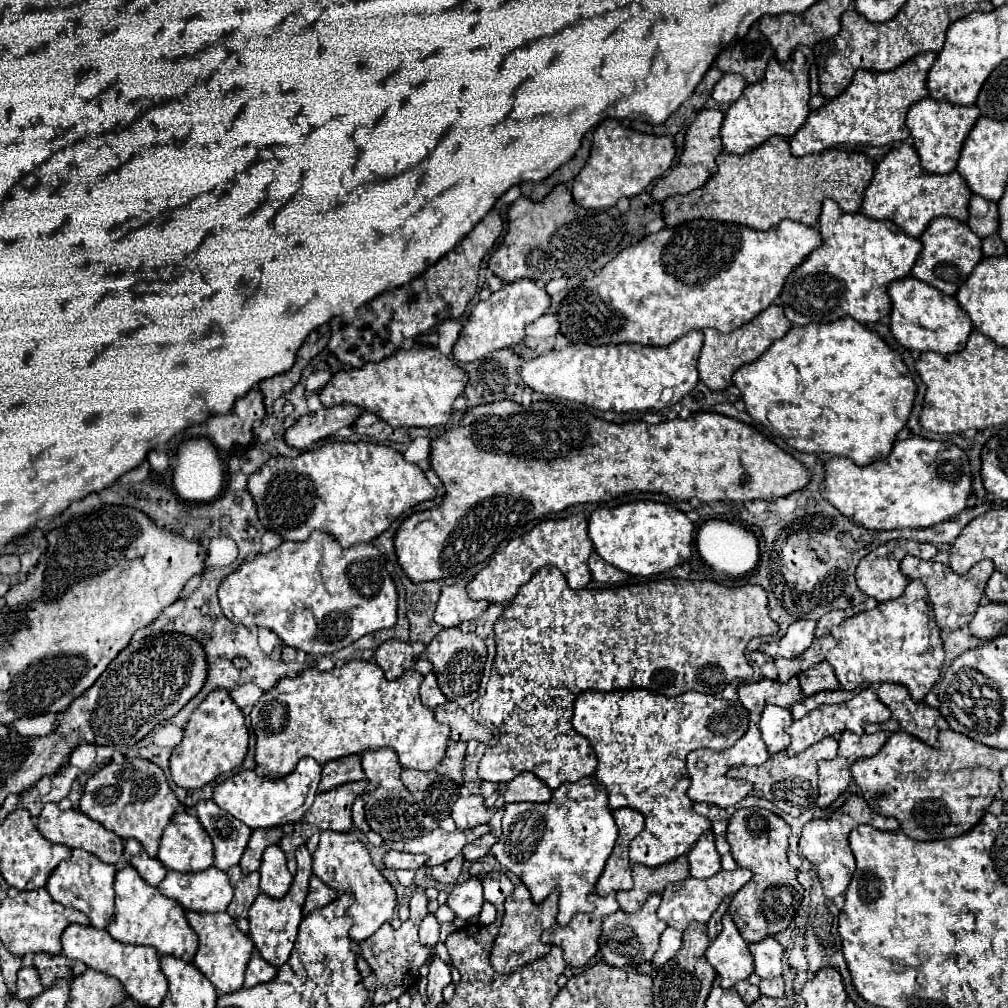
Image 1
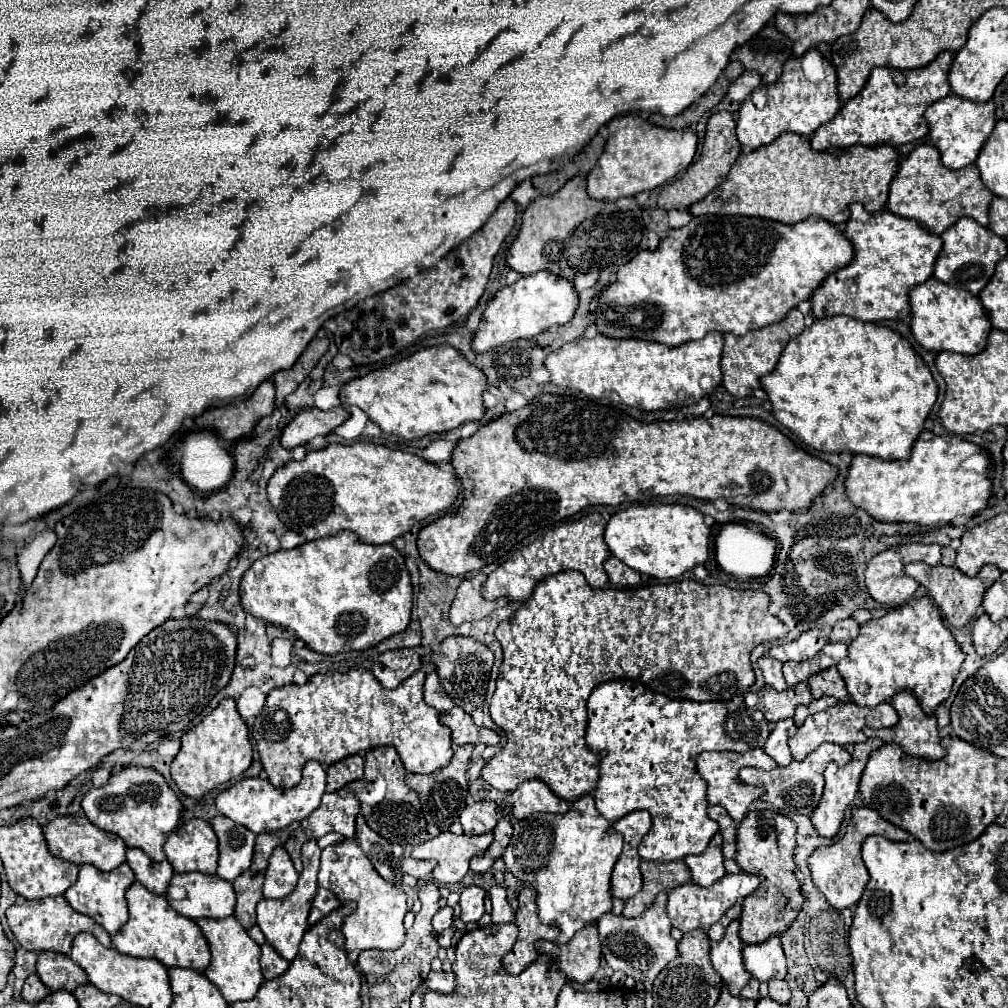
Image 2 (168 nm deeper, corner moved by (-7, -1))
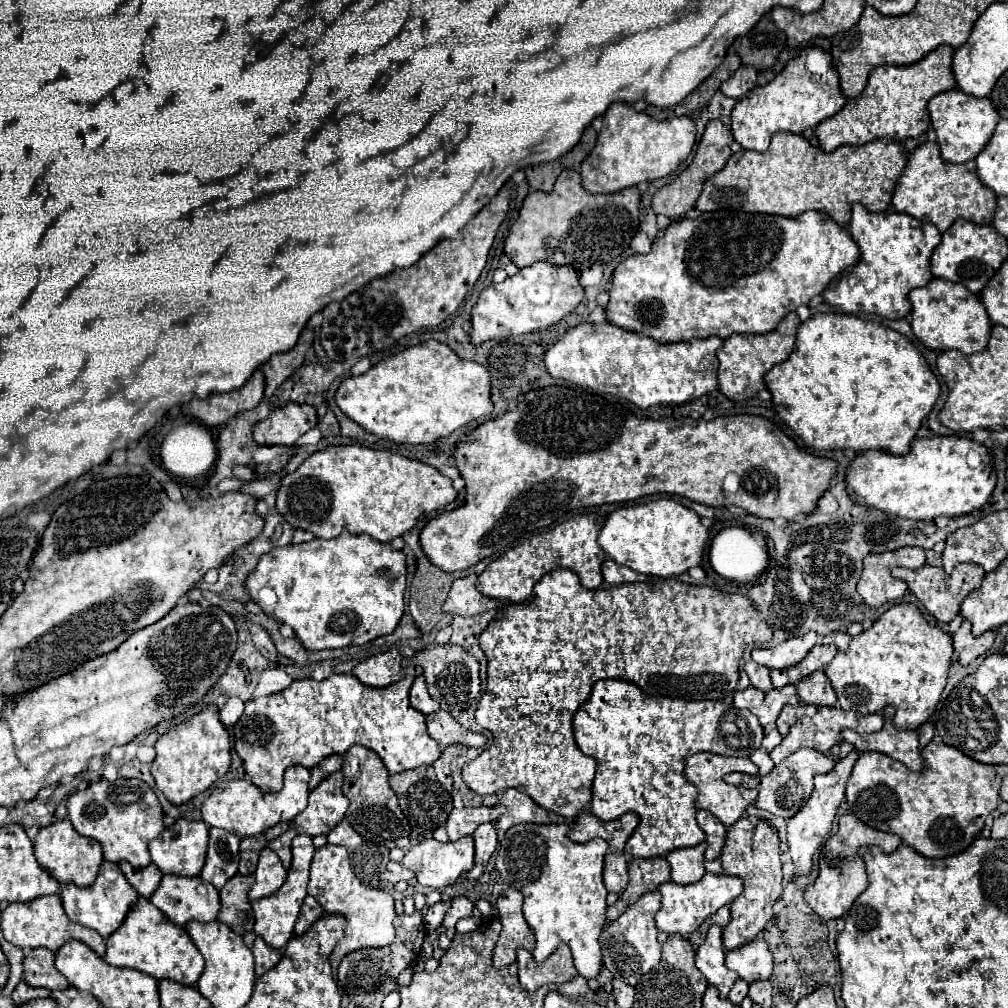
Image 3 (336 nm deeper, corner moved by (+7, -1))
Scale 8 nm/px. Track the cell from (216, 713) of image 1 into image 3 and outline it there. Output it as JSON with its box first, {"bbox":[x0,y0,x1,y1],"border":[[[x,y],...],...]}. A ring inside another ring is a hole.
{"bbox":[152,703,230,805],"border":[[[214,703],[206,705],[188,721],[174,725],[156,741],[154,749],[156,759],[152,763],[152,777],[156,781],[156,787],[174,805],[182,805],[198,793],[206,791],[230,769],[230,735],[220,723],[218,707]]]}

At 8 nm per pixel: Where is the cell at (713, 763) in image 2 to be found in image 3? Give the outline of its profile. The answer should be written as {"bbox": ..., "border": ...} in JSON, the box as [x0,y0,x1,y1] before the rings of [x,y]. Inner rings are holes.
{"bbox":[684,753,758,827],"border":[[[698,753],[698,755],[688,757],[686,759],[686,771],[684,771],[684,777],[688,779],[688,783],[692,783],[698,789],[696,807],[710,811],[726,827],[730,827],[734,821],[738,821],[742,817],[742,813],[748,809],[748,805],[752,805],[756,801],[756,797],[758,797],[756,791],[724,783],[722,777],[726,773],[732,773],[732,771],[740,771],[740,773],[748,773],[748,775],[756,775],[758,773],[756,765],[750,759],[722,757],[722,755],[714,755],[714,753]]]}

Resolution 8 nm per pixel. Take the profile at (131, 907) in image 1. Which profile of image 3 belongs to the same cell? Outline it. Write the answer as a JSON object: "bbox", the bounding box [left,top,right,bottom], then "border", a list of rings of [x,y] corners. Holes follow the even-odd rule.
{"bbox":[104,897,204,985],"border":[[[140,897],[136,907],[128,913],[126,921],[118,931],[114,931],[106,939],[106,957],[104,961],[114,967],[128,967],[142,973],[148,973],[156,981],[172,979],[182,985],[196,985],[204,971],[204,957],[192,945],[192,939],[188,937],[186,929],[180,925],[172,925],[160,909],[156,909],[148,899]]]}

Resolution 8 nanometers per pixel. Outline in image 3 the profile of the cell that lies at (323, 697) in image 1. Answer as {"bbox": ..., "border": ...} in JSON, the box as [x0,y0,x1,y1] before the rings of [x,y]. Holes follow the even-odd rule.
{"bbox":[234,675,440,793],"border":[[[332,675],[324,681],[314,679],[300,679],[294,681],[288,689],[268,695],[268,697],[254,697],[246,701],[246,709],[238,723],[234,725],[234,749],[244,763],[250,781],[268,793],[276,793],[282,789],[282,775],[290,765],[302,765],[312,769],[328,755],[342,755],[352,745],[364,745],[380,755],[386,769],[394,773],[402,773],[406,769],[414,769],[420,765],[430,765],[440,757],[440,745],[428,737],[426,733],[426,717],[416,711],[408,701],[408,691],[412,687],[414,677],[404,677],[398,683],[392,683],[382,689],[368,687],[360,683],[354,675]]]}

